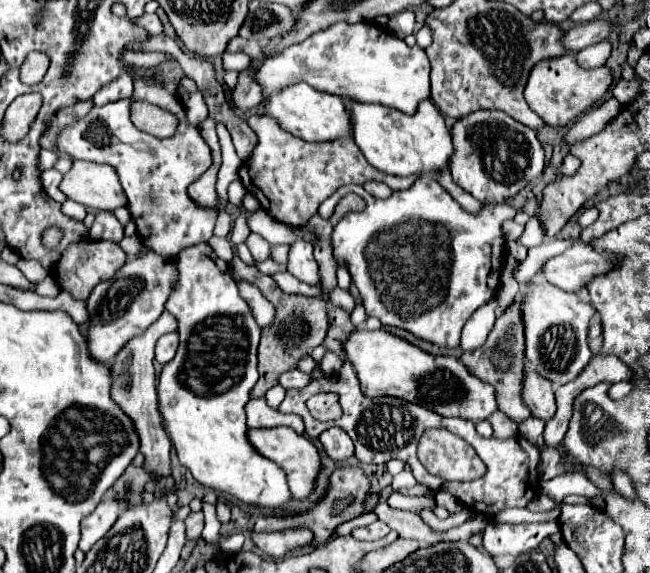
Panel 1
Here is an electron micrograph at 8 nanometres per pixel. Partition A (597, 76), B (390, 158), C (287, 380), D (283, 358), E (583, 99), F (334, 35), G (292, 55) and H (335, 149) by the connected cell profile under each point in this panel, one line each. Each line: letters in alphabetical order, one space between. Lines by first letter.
A E
B
C
D
F G
H

